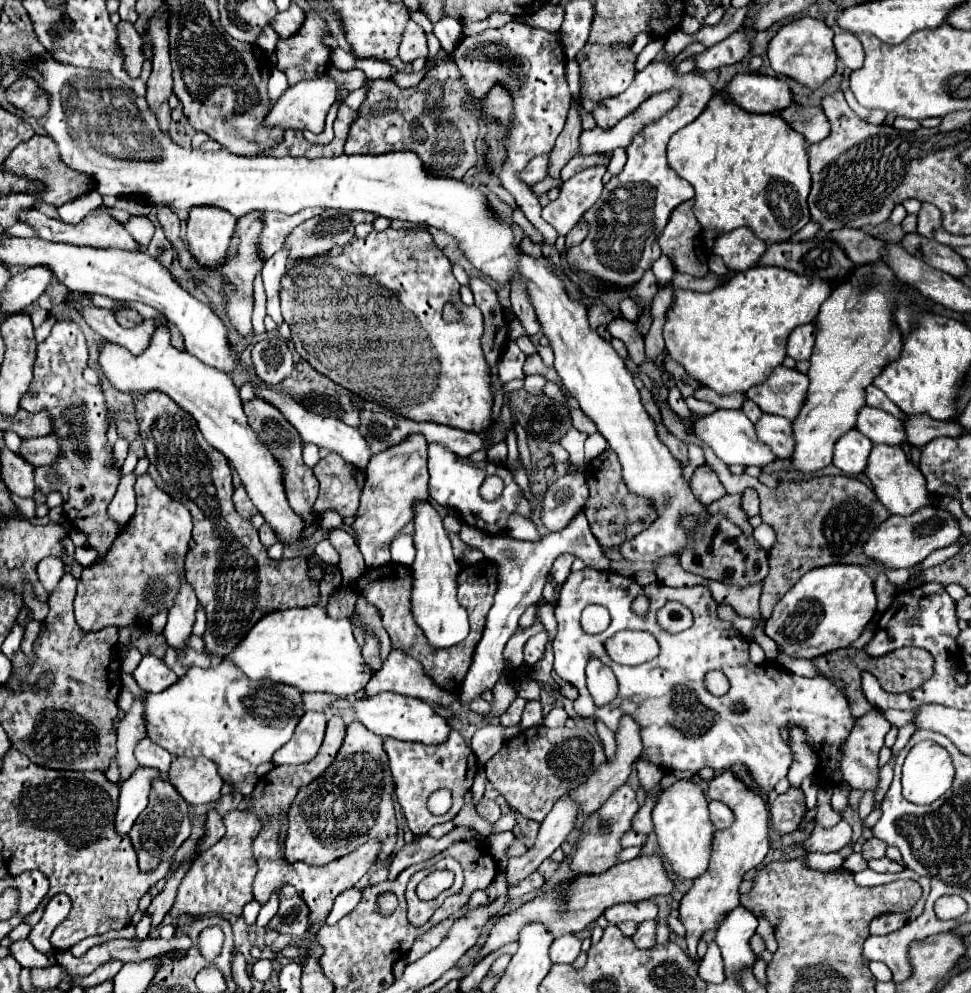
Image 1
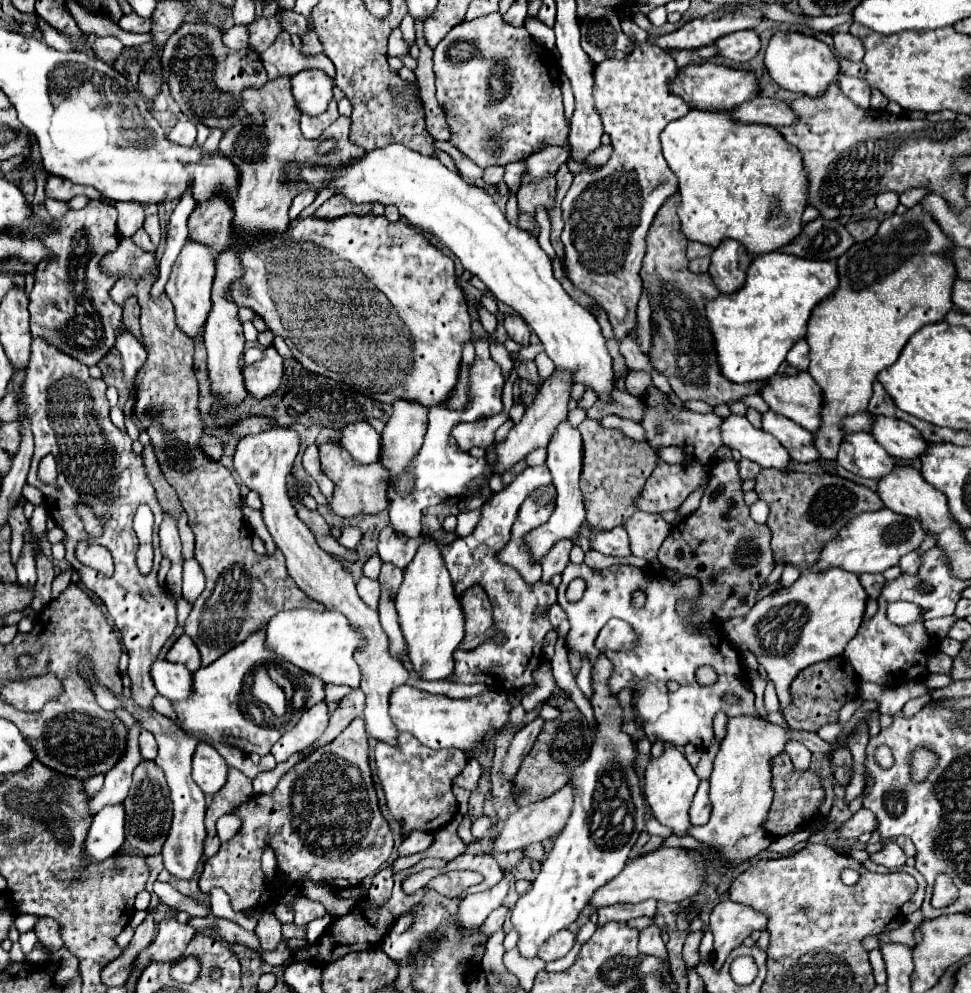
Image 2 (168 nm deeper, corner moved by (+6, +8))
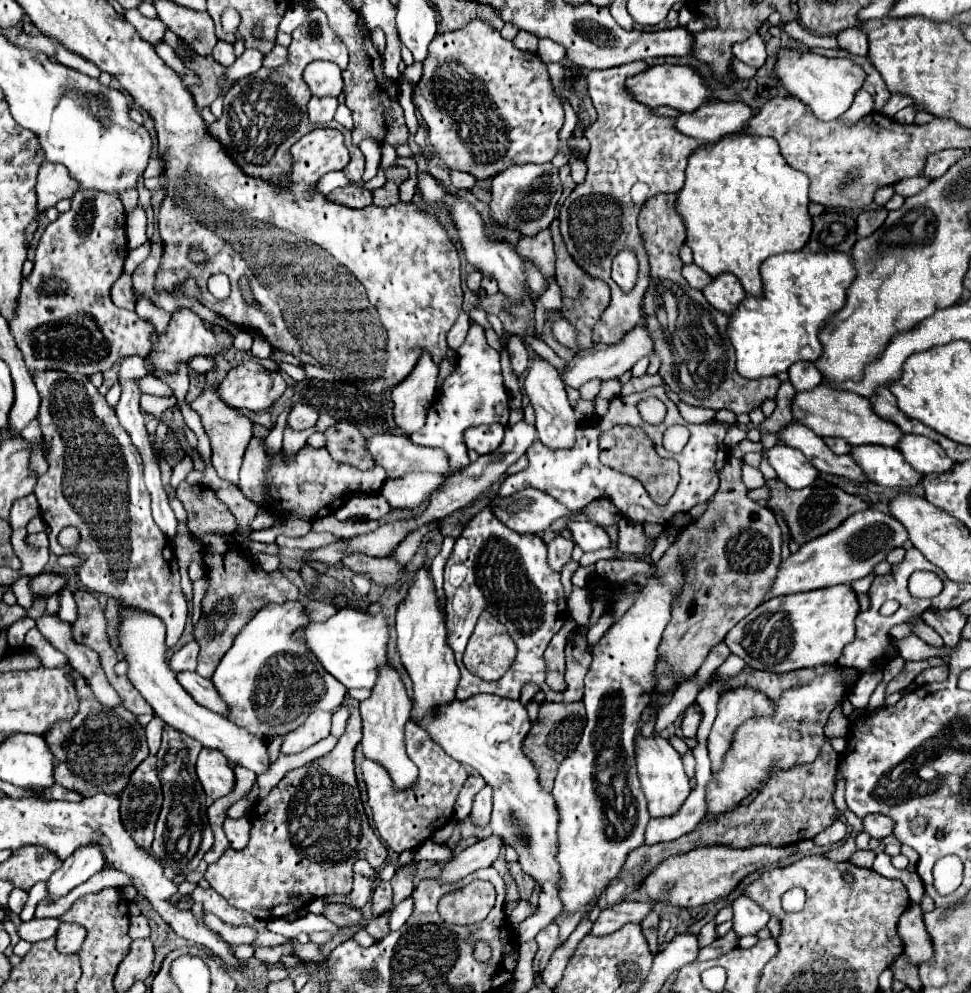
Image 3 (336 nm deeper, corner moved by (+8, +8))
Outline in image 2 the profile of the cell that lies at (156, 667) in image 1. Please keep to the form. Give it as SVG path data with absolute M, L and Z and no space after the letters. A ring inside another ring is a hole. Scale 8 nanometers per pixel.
M154 660L150 664L150 676L152 682L158 690L158 694L166 696L168 700L180 700L184 696L188 696L190 688L192 688L192 676L188 672L188 668L184 668L182 664L174 664L168 660Z

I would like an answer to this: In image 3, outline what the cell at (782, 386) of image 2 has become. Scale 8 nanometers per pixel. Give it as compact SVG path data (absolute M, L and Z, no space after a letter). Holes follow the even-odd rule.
M822 384L810 392L798 394L792 404L792 412L806 412L806 426L814 430L818 436L838 436L848 440L852 446L862 446L862 444L874 444L874 446L890 446L898 448L904 432L894 424L884 418L880 418L870 400L862 400L862 396L850 396L850 392L826 392Z

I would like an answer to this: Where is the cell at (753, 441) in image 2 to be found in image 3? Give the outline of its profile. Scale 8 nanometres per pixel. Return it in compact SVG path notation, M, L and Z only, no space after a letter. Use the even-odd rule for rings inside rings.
M772 446L768 450L768 460L778 472L778 478L794 490L810 486L820 476L820 470L814 468L800 450L790 446Z

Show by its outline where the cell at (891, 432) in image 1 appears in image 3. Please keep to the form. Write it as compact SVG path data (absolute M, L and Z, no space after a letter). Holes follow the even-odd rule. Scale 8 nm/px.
M906 434L898 446L898 450L904 454L906 462L912 464L922 474L944 474L954 470L954 460L946 456L946 452L924 436Z

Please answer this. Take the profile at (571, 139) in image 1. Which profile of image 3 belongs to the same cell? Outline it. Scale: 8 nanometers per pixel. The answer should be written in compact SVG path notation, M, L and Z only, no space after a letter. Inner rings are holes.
M550 230L540 232L534 238L522 236L518 242L518 254L524 260L530 260L544 276L546 286L550 286L550 280L556 280L556 254L552 248L552 236Z

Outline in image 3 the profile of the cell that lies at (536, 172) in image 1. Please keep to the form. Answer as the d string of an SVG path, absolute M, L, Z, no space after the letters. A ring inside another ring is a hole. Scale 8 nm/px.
M450 170L450 184L458 190L472 190L476 180L474 176L466 174L466 172L460 172L460 170Z

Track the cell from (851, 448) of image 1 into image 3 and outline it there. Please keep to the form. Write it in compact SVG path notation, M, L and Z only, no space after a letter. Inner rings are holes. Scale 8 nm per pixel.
M852 448L850 454L862 464L866 476L880 486L916 488L924 478L924 474L916 472L896 448Z

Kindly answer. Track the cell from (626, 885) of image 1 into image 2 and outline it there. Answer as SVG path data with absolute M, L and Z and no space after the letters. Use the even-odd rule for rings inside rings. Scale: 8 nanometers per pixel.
M658 848L654 852L630 858L626 862L626 868L610 882L600 886L594 896L590 898L592 908L612 906L616 902L644 902L648 898L664 900L664 902L680 902L688 896L694 896L702 886L702 874L704 864L698 854L688 854L680 848Z

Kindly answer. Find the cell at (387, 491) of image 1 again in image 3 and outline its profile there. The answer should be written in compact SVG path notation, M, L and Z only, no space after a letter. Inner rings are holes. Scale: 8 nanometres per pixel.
M422 352L414 370L392 388L394 420L398 428L412 434L426 424L426 412L436 400L438 364L428 352Z

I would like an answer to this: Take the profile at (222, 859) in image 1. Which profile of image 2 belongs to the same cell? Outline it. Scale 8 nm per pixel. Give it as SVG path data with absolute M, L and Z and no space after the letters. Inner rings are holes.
M362 718L352 720L336 740L314 750L308 758L300 760L294 768L290 768L280 778L272 794L250 796L234 810L234 814L242 820L242 828L228 842L222 842L220 850L204 862L198 886L204 894L210 894L212 888L222 888L230 896L230 904L236 912L242 912L252 904L264 908L266 904L272 902L270 898L274 896L276 884L296 884L304 876L308 876L314 882L320 880L328 882L336 890L342 886L344 888L358 886L366 876L378 872L388 862L394 848L390 824L384 820L378 806L378 796L368 758L368 734ZM264 842L272 842L272 848L276 852L276 870L280 878L276 876L272 886L264 880L260 868Z

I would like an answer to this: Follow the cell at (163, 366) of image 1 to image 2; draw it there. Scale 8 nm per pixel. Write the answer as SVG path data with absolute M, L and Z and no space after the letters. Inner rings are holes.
M272 428L266 432L266 436L244 436L236 446L234 470L238 472L242 484L246 484L250 490L258 492L258 496L262 500L264 524L266 524L268 532L272 534L276 548L282 550L282 554L286 558L288 574L294 578L298 588L304 590L312 600L322 602L328 610L342 612L348 618L350 626L358 628L362 632L366 644L356 652L356 662L362 670L360 688L366 694L366 708L364 708L366 730L376 740L396 744L398 732L388 716L388 696L390 696L392 688L404 684L410 678L410 674L400 660L396 660L388 654L388 636L384 634L384 630L380 626L378 612L370 610L362 602L362 598L356 592L350 572L316 544L312 532L296 516L296 510L290 504L286 478L292 472L292 464L298 454L298 446L300 446L300 438L292 428Z

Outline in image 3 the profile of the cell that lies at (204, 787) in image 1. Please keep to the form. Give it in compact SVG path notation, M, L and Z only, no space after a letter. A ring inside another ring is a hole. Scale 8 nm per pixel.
M202 748L196 762L196 774L206 796L210 796L212 800L218 800L234 790L234 772L228 760L218 750Z

